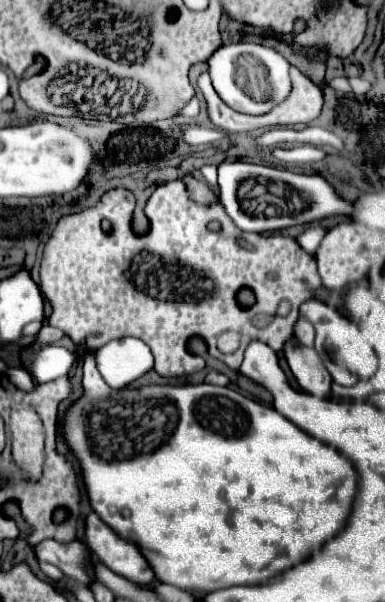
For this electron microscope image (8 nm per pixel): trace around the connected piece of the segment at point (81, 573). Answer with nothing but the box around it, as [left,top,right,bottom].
[35,539,89,584]

